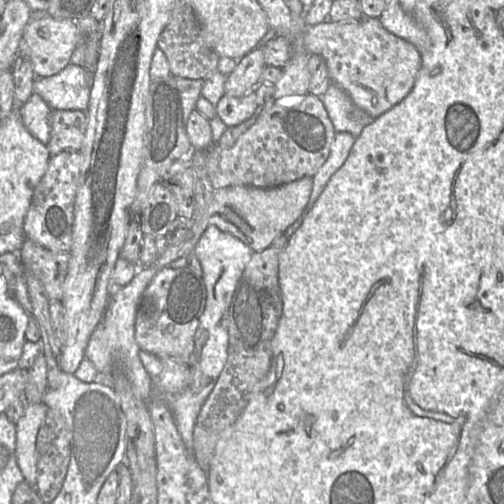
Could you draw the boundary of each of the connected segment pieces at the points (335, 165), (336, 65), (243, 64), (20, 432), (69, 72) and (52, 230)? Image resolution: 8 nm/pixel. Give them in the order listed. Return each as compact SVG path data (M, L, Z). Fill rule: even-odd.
M336 132L330 153L324 164L312 176L313 185L311 195L300 217L287 227L285 234L290 237L301 225L304 218L314 206L319 195L327 185L332 175L344 164L355 143L355 137L348 132Z
M363 17L339 22L327 19L316 25L307 25L304 44L311 55L323 57L331 83L342 88L353 103L373 119L410 93L421 68L419 50L385 29L378 18Z
M264 48L253 49L238 60L235 69L227 75L225 94L239 97L255 90L261 82L261 74L265 67Z
M43 403L26 404L23 416L16 423L16 458L26 481L35 487L37 483L36 439L45 420L48 407Z
M69 63L58 74L36 77L33 92L41 96L52 110L87 111L91 76L83 67Z
M63 151L50 157L48 168L34 190L30 207L24 219L24 233L27 239L55 252L70 252L74 204L81 164L80 151Z

